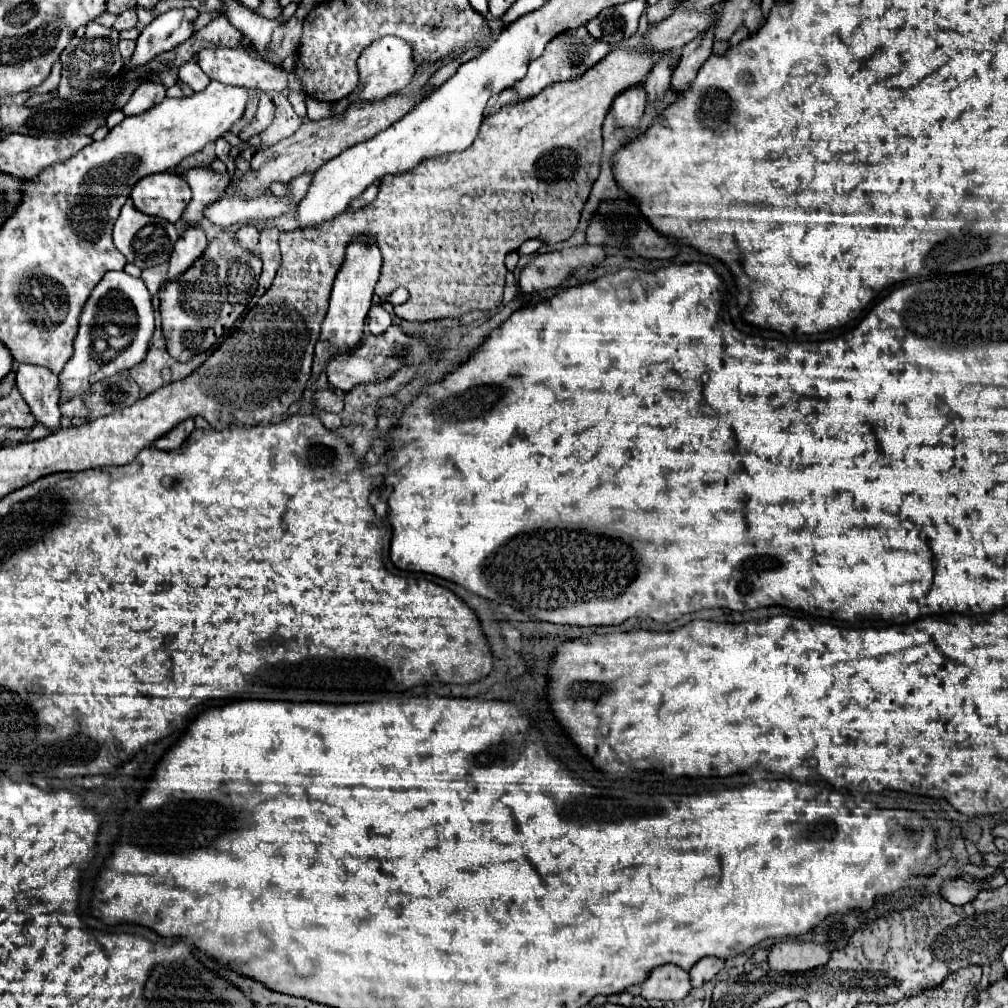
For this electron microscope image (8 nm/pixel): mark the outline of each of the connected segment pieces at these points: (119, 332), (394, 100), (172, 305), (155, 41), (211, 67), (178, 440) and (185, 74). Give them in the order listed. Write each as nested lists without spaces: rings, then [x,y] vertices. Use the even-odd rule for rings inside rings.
[[[106,272],[100,284],[92,290],[88,304],[84,304],[84,312],[80,316],[80,332],[74,342],[74,356],[68,360],[64,370],[60,372],[60,392],[62,398],[74,398],[86,392],[94,382],[104,380],[116,372],[130,370],[140,364],[148,352],[148,340],[154,332],[154,310],[150,302],[148,288],[140,278],[132,278],[126,272]]]
[[[418,92],[410,94],[410,96],[388,96],[384,100],[372,102],[372,104],[350,104],[350,108],[342,114],[342,116],[330,116],[318,122],[312,122],[308,118],[304,118],[302,126],[298,128],[296,134],[292,134],[290,138],[280,140],[278,144],[258,150],[254,154],[254,158],[250,160],[250,170],[244,172],[244,176],[232,184],[230,188],[226,188],[224,196],[244,196],[244,198],[252,198],[252,196],[262,196],[264,192],[268,192],[268,186],[272,182],[288,182],[304,172],[316,172],[316,168],[320,164],[326,164],[328,160],[332,160],[332,156],[338,156],[340,152],[344,152],[344,148],[352,148],[352,144],[370,140],[372,136],[376,136],[378,132],[386,130],[388,126],[392,126],[396,120],[400,120],[406,112],[410,112],[416,106]]]
[[[218,232],[206,246],[204,256],[200,256],[200,260],[196,260],[184,276],[166,280],[160,286],[160,318],[168,354],[180,362],[186,362],[218,344],[228,332],[224,324],[236,322],[252,300],[260,270],[260,256],[240,248],[234,232]]]
[[[192,7],[171,9],[160,14],[152,24],[148,24],[140,38],[136,40],[136,50],[126,68],[136,68],[136,64],[148,64],[158,54],[168,52],[192,36],[192,22],[199,13]]]
[[[240,46],[240,48],[210,48],[210,50],[202,50],[202,52],[198,52],[198,58],[200,58],[198,60],[200,68],[212,80],[218,80],[222,84],[242,86],[242,88],[256,88],[256,90],[262,90],[262,92],[270,92],[270,90],[282,92],[284,88],[288,88],[288,82],[284,80],[284,70],[252,58],[248,54],[248,48],[244,48],[244,46]]]
[[[188,418],[188,420],[180,422],[176,428],[172,428],[170,432],[166,432],[162,438],[158,438],[154,442],[154,446],[160,450],[174,450],[174,448],[182,446],[182,442],[190,436],[192,430],[194,430],[194,420]]]
[[[190,60],[190,62],[184,64],[184,66],[180,66],[178,76],[180,76],[180,80],[182,80],[184,84],[188,84],[194,92],[202,92],[202,90],[208,86],[208,82],[210,82],[210,78],[198,68],[198,64],[196,64],[194,60]]]

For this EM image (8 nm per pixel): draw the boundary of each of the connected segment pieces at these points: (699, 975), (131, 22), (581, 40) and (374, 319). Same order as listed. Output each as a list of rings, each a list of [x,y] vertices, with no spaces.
[[[714,956],[700,958],[698,964],[692,966],[692,970],[690,970],[692,986],[694,986],[694,988],[700,988],[702,984],[710,982],[710,980],[724,968],[724,962],[726,962],[726,960],[720,960],[720,958],[714,958]]]
[[[130,8],[130,10],[124,10],[124,12],[118,16],[118,20],[116,20],[114,28],[118,28],[118,30],[130,30],[130,28],[134,28],[136,24],[138,24],[136,10],[134,10],[134,8]]]
[[[584,26],[576,28],[576,30],[568,30],[560,36],[556,36],[544,50],[544,54],[540,58],[536,58],[534,62],[530,62],[528,66],[528,74],[516,82],[514,90],[518,92],[518,100],[528,100],[536,94],[540,94],[544,88],[556,84],[556,82],[564,82],[570,80],[574,76],[584,74],[588,68],[592,68],[596,62],[600,62],[606,54],[608,54],[610,46],[606,42],[594,40],[588,30]]]
[[[372,304],[372,308],[368,310],[368,318],[366,320],[368,320],[368,330],[372,334],[382,334],[392,324],[390,314],[378,304]]]

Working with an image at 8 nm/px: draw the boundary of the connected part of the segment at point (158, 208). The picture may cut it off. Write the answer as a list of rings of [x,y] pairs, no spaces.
[[[162,172],[142,178],[132,188],[132,200],[136,208],[148,216],[160,216],[168,222],[178,222],[188,200],[192,196],[182,176],[174,172]]]

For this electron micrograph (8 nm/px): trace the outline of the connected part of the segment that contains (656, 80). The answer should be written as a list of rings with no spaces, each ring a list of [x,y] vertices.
[[[660,60],[660,64],[652,68],[652,72],[648,74],[648,80],[644,82],[648,100],[660,100],[664,96],[664,92],[670,88],[672,70],[674,70],[674,64],[668,64],[668,60]]]

